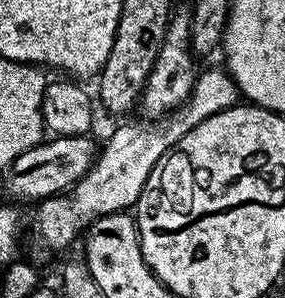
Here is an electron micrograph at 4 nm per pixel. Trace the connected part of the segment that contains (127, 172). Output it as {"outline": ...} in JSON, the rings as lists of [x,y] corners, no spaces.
{"outline":[[[222,68],[207,69],[204,73],[202,70],[195,78],[195,86],[187,102],[175,112],[166,117],[138,119],[132,125],[121,126],[110,135],[104,147],[102,145],[91,169],[74,184],[72,190],[47,197],[34,208],[33,233],[38,243],[45,249],[61,251],[75,239],[77,241],[80,234],[97,218],[130,210],[138,203],[141,191],[155,166],[174,149],[175,144],[205,119],[231,108],[240,97],[234,81]]]}

